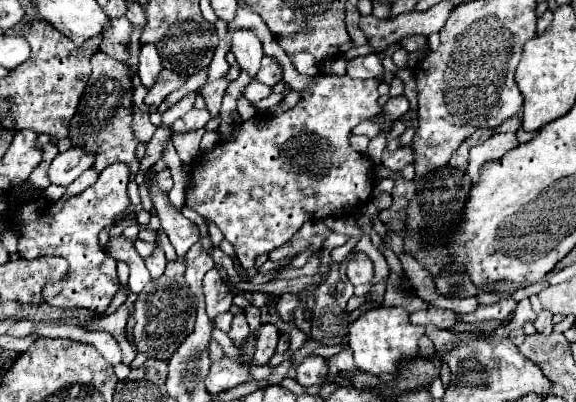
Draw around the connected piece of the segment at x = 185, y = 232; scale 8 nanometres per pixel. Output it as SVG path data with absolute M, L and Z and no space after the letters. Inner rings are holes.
M147 170L147 176L151 180L151 188L149 188L149 194L151 194L151 200L153 200L153 206L155 206L155 214L159 216L161 220L161 228L165 228L171 244L175 246L177 250L177 256L183 258L187 254L187 250L199 240L199 230L197 226L187 220L167 198L165 192L161 192L157 186L155 186L155 172L153 170Z

